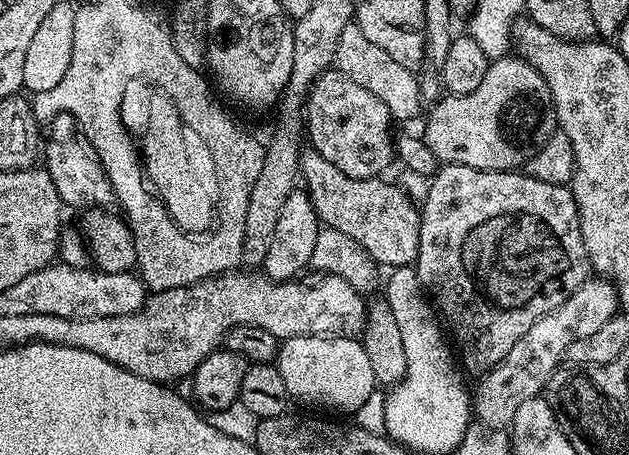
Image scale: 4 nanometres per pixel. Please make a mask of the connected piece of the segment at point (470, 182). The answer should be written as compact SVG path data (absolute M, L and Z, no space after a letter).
M446 163L438 166L435 174L429 180L429 192L424 202L419 207L421 213L421 229L419 231L419 249L415 266L417 276L421 286L425 288L428 298L435 304L444 326L453 330L451 334L452 342L459 352L459 363L466 372L484 376L490 371L507 353L511 353L511 348L539 317L559 309L571 296L579 290L591 275L591 264L587 257L587 249L583 245L583 233L579 225L579 209L575 205L575 197L568 186L559 183L548 183L539 181L527 173L520 170L515 171L484 171L483 169L471 169L471 165L455 165Z

